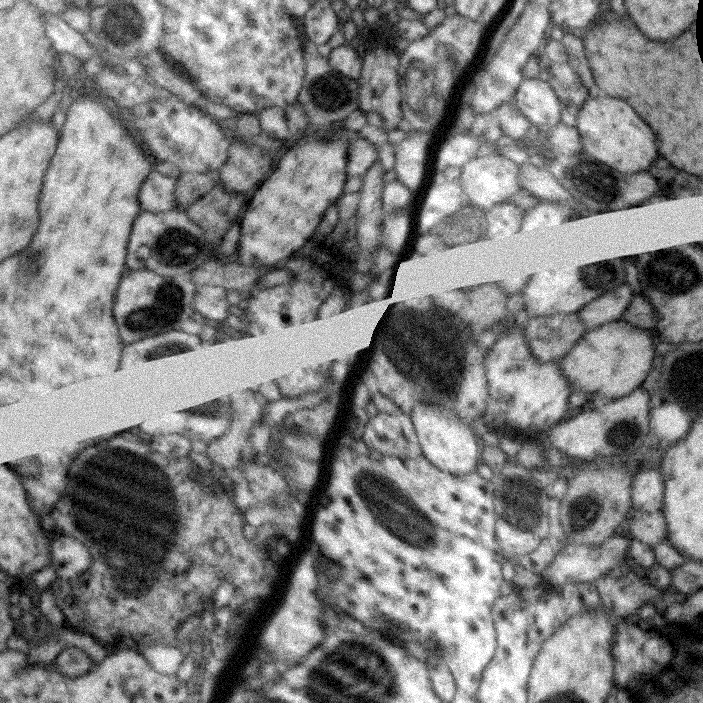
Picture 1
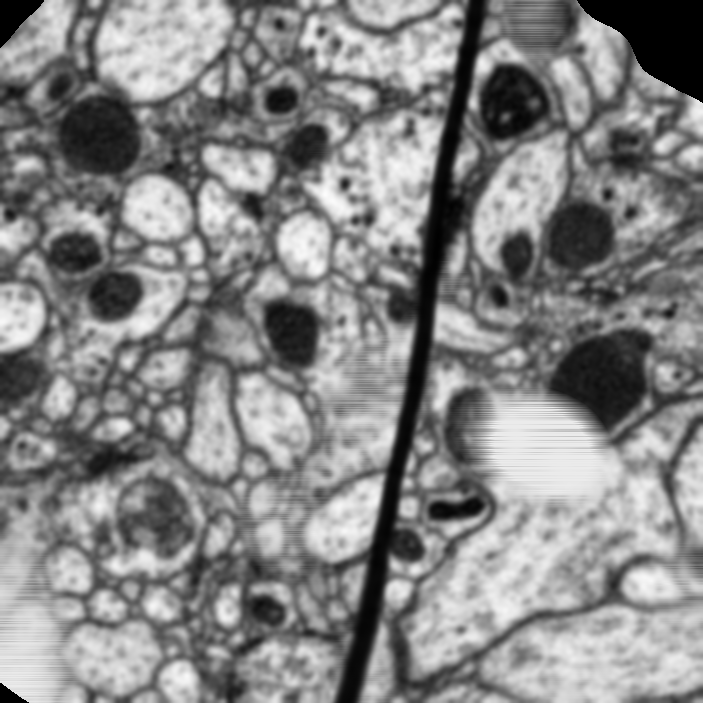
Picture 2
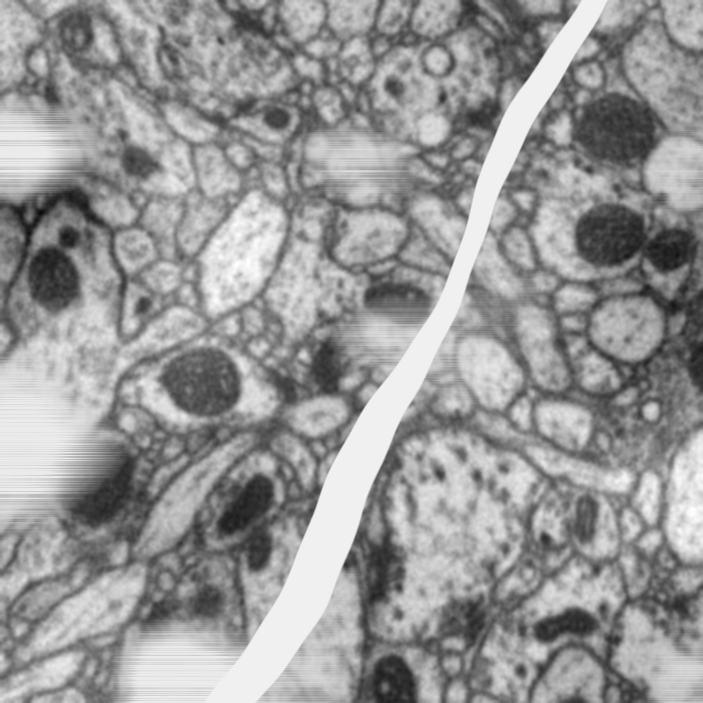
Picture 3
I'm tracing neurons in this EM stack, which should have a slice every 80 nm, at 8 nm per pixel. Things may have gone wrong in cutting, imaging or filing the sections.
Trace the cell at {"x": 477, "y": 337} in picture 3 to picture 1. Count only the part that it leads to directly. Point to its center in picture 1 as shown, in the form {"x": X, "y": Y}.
{"x": 446, "y": 443}

